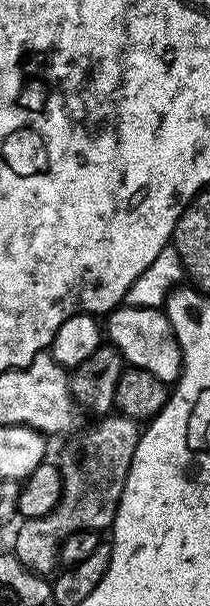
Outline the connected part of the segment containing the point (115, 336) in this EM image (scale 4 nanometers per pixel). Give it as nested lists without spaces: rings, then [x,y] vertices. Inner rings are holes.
[[[125,303],[107,317],[107,341],[134,369],[151,371],[160,381],[173,383],[181,375],[181,349],[173,336],[171,323],[160,308],[140,309]]]

